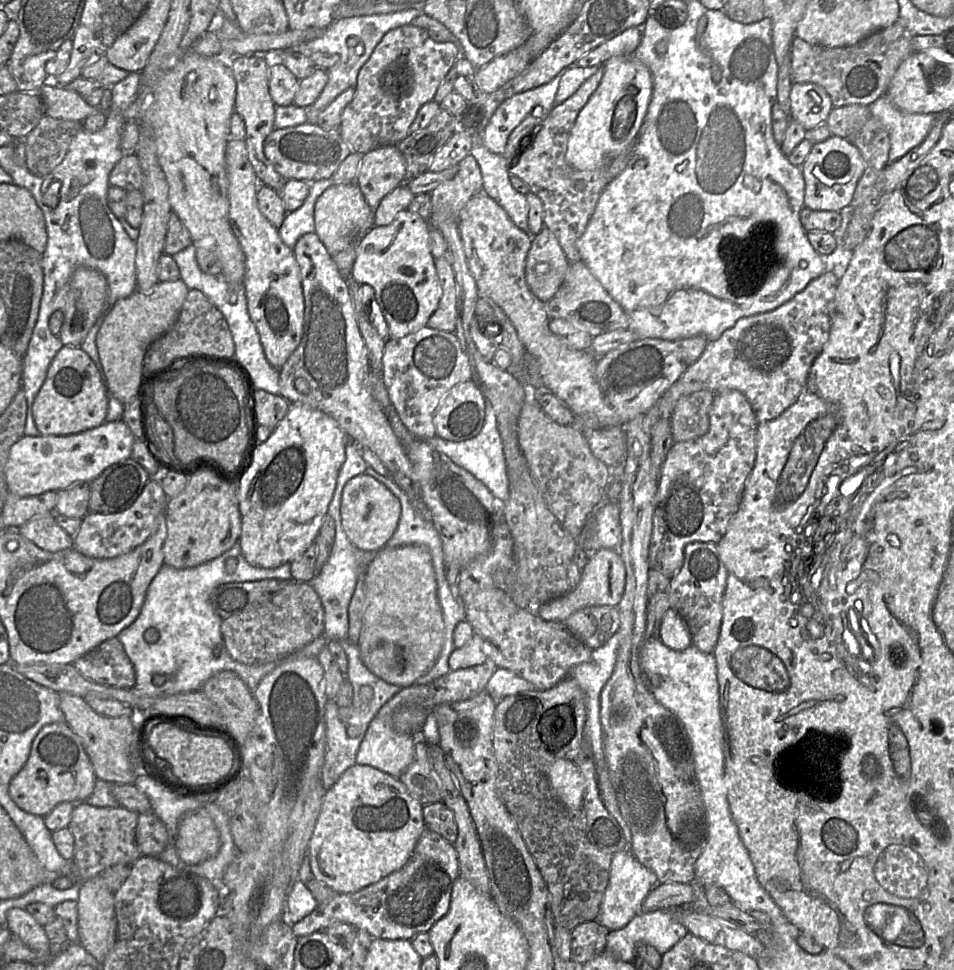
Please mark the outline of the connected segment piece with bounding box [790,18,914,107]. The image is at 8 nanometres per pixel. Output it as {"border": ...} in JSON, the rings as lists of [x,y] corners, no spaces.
{"border":[[[900,18],[893,25],[870,34],[852,46],[813,45],[795,36],[790,48],[792,82],[813,83],[823,87],[834,107],[850,104],[869,106],[886,94],[896,70],[914,52],[912,37]]]}

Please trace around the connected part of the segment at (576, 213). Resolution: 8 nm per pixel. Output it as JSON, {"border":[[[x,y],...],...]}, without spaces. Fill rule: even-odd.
{"border":[[[603,64],[569,98],[553,106],[536,133],[532,134],[530,140],[524,140],[512,160],[508,160],[510,175],[523,180],[542,201],[544,226],[556,236],[570,262],[581,260],[576,243],[586,229],[601,192],[607,186],[606,167],[581,171],[572,168],[565,160],[570,131],[602,76]]]}

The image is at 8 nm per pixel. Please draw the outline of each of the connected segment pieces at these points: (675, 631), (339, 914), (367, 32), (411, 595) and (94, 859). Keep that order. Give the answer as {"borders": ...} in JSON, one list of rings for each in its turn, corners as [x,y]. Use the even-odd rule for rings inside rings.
{"borders":[[[[673,608],[665,612],[658,636],[664,645],[677,651],[685,650],[693,644],[684,618]]],[[[425,827],[412,856],[401,869],[357,892],[336,894],[329,901],[318,904],[312,913],[292,925],[292,931],[300,938],[325,931],[336,923],[348,923],[365,930],[373,938],[411,941],[418,934],[429,933],[446,915],[452,887],[458,877],[459,862],[454,844]]],[[[413,7],[407,10],[385,14],[360,15],[335,19],[333,23],[325,29],[324,33],[320,37],[290,48],[289,50],[306,56],[310,56],[315,52],[329,54],[337,53],[340,56],[339,62],[327,70],[328,82],[326,83],[324,89],[315,102],[307,108],[307,122],[314,123],[317,115],[323,111],[338,95],[346,89],[356,86],[359,70],[369,59],[374,48],[387,32],[397,27],[411,24],[412,20],[421,14],[421,7]]],[[[422,545],[384,546],[374,555],[364,575],[364,614],[358,647],[366,667],[382,680],[407,688],[426,675],[437,662],[445,637],[443,610],[429,549]]],[[[84,802],[75,804],[68,825],[74,837],[74,857],[71,861],[81,881],[90,880],[117,864],[132,865],[141,856],[136,844],[139,814],[122,806],[94,807]]]]}

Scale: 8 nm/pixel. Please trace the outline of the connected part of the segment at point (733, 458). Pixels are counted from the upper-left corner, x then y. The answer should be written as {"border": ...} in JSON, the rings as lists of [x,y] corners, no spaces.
{"border":[[[738,390],[714,394],[709,430],[700,438],[675,442],[660,468],[649,547],[649,566],[674,576],[684,561],[684,549],[692,542],[717,544],[742,500],[745,484],[756,459],[759,422],[747,398]]]}

